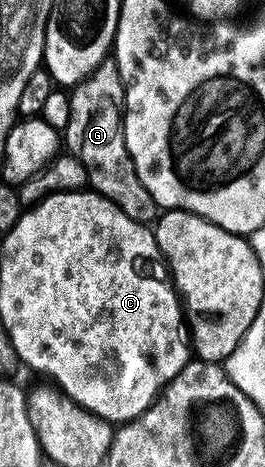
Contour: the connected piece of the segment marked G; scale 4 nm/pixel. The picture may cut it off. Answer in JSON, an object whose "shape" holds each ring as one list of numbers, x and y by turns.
{"shape":[[106,58,82,84,69,93,69,121,63,129,63,144,68,155,79,158,89,175,88,187,106,196,127,218,152,225,159,215,155,198,139,182,139,174,127,154,125,141,125,83,117,69,116,59]]}

